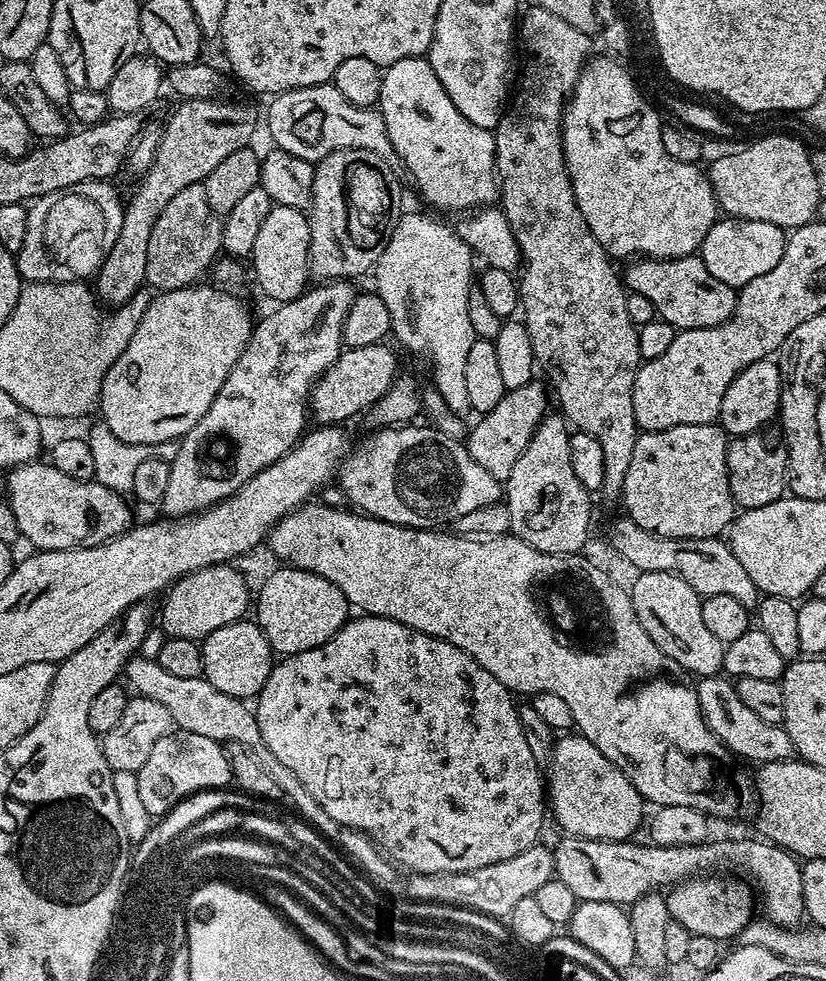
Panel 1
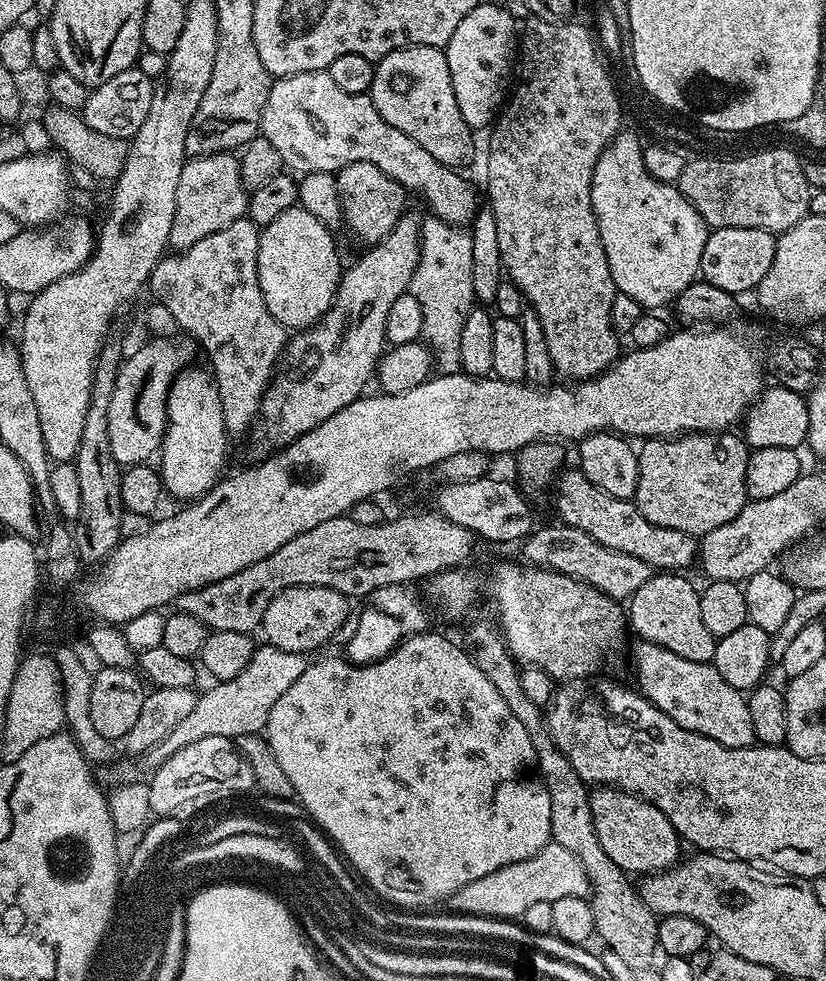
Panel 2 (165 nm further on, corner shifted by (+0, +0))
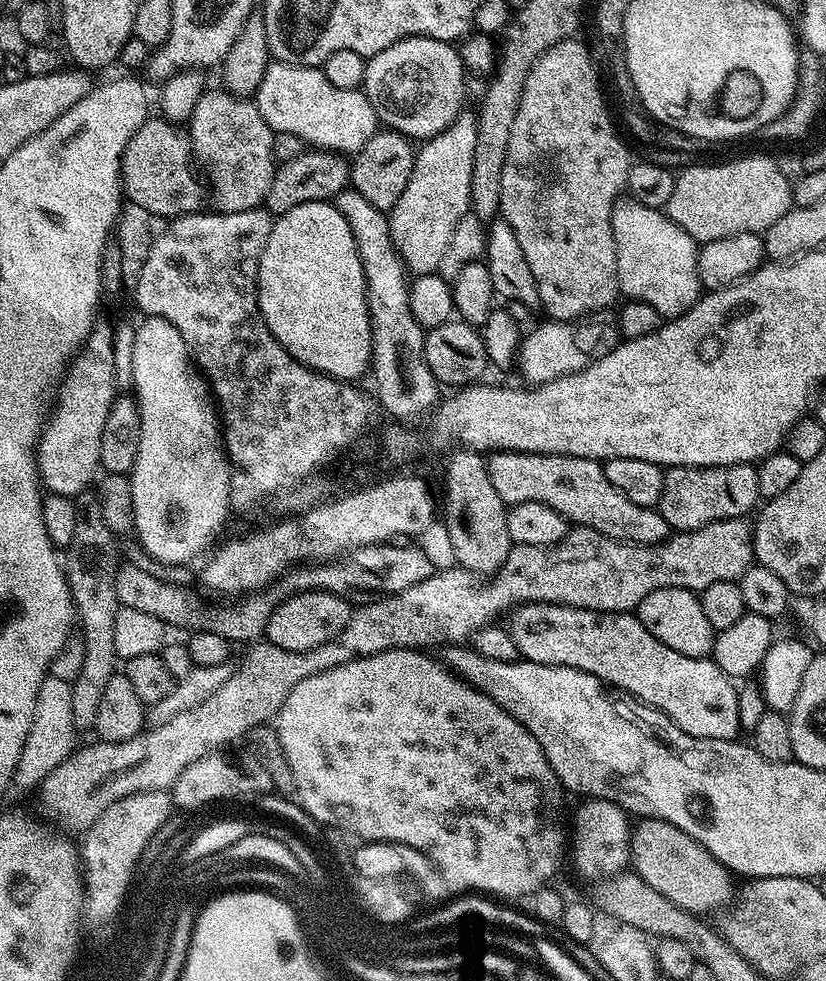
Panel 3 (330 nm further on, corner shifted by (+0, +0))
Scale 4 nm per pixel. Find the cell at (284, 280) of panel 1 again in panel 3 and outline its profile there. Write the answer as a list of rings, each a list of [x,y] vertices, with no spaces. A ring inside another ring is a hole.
[[[319,200],[318,202],[302,202],[302,206],[294,206],[294,210],[286,210],[286,214],[275,217],[272,221],[270,238],[266,238],[266,250],[262,250],[262,258],[258,266],[256,291],[260,303],[260,313],[274,338],[299,364],[314,369],[324,376],[332,376],[335,380],[345,382],[359,381],[359,376],[369,371],[372,362],[372,327],[368,313],[368,291],[366,290],[366,274],[362,270],[362,258],[358,252],[356,239],[350,230],[350,222],[338,211],[335,203]]]

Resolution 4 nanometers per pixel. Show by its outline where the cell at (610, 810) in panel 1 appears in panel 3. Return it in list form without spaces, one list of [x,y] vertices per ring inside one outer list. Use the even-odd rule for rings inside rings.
[[[644,818],[633,827],[630,864],[636,875],[654,886],[658,894],[670,898],[674,906],[682,906],[687,912],[708,914],[704,912],[723,909],[723,904],[734,896],[733,873],[723,868],[701,844],[694,842],[690,834],[678,830],[678,826],[670,826],[670,822]]]

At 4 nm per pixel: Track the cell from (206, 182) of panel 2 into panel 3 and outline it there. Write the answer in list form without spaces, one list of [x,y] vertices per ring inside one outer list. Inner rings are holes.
[[[205,90],[198,98],[198,106],[194,106],[192,117],[186,122],[192,154],[202,172],[204,167],[206,180],[208,175],[210,204],[215,211],[254,210],[261,207],[266,194],[270,194],[270,182],[274,182],[278,167],[272,153],[274,133],[251,99],[227,90],[219,91]]]

